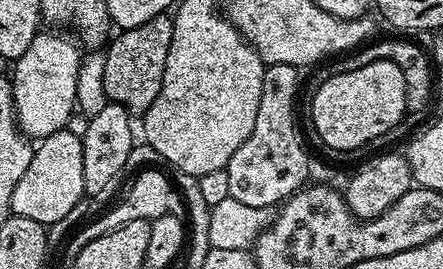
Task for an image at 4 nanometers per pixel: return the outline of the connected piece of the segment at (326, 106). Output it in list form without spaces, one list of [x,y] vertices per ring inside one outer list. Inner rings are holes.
[[[370,61],[362,69],[330,77],[311,95],[310,118],[323,142],[331,149],[353,151],[374,137],[395,132],[395,127],[406,119],[406,77],[394,61]]]

